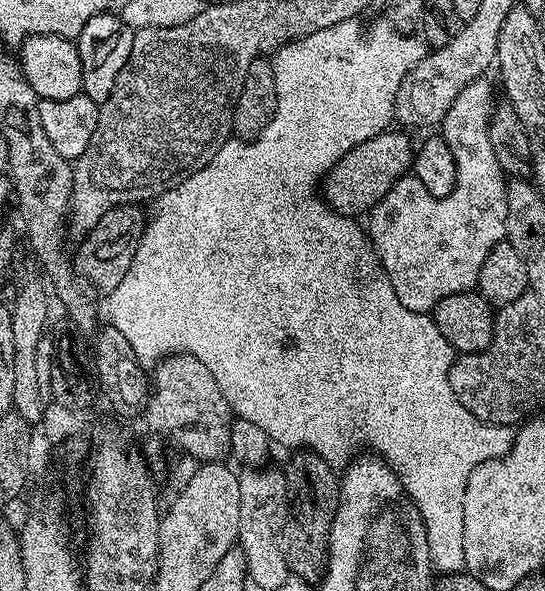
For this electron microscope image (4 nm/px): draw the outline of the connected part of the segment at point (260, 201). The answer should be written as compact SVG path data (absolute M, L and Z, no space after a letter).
M379 17L368 31L363 31L359 22L358 18L354 18L341 21L341 25L329 25L329 29L317 29L317 33L309 33L309 37L304 39L294 39L274 52L277 109L273 121L258 139L228 139L225 145L221 145L221 149L217 149L217 157L213 157L213 161L209 161L205 169L193 173L188 179L181 181L181 185L169 189L154 200L152 207L155 208L149 211L143 236L133 257L133 265L129 265L129 273L125 273L121 285L117 285L117 289L109 293L109 323L125 336L129 345L133 345L133 353L144 368L154 368L160 359L172 353L186 353L201 361L210 373L213 373L234 414L240 419L259 425L272 444L280 443L283 447L291 447L290 449L306 448L320 455L332 467L339 469L351 462L353 453L360 450L359 443L368 443L372 447L370 450L382 459L401 481L405 493L421 515L425 537L429 541L432 568L439 573L459 573L465 567L463 506L469 473L477 469L477 465L490 459L499 459L509 453L515 440L515 431L511 427L482 423L480 419L473 417L473 413L469 413L469 409L465 409L465 405L457 401L449 385L449 369L455 364L457 352L451 348L449 341L445 341L445 336L441 334L441 329L437 329L430 314L405 309L405 305L397 301L397 293L393 293L393 285L375 258L366 230L362 226L358 227L355 224L358 222L352 216L339 215L332 211L317 194L333 165L337 165L337 161L341 161L341 157L345 157L349 149L361 145L361 141L369 141L374 135L382 135L392 126L397 93L405 77L423 60L425 54L422 38L414 34L402 35L386 18Z

